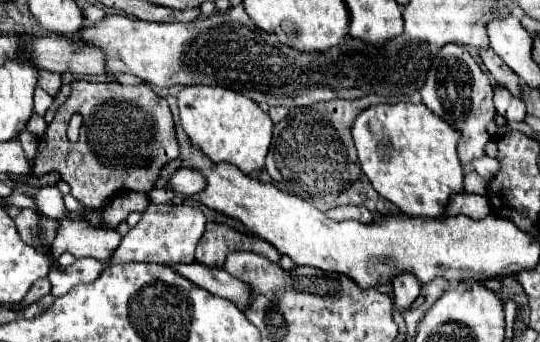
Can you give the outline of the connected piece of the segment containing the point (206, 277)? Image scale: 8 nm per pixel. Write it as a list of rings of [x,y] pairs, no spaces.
[[[191,262],[185,266],[173,266],[173,270],[177,274],[181,274],[183,278],[191,280],[193,284],[197,284],[199,288],[205,288],[215,296],[221,296],[221,298],[235,302],[239,306],[239,310],[245,310],[245,306],[251,300],[249,286],[235,280],[233,276],[229,276],[225,270],[209,268],[209,266],[203,266],[199,262]]]

